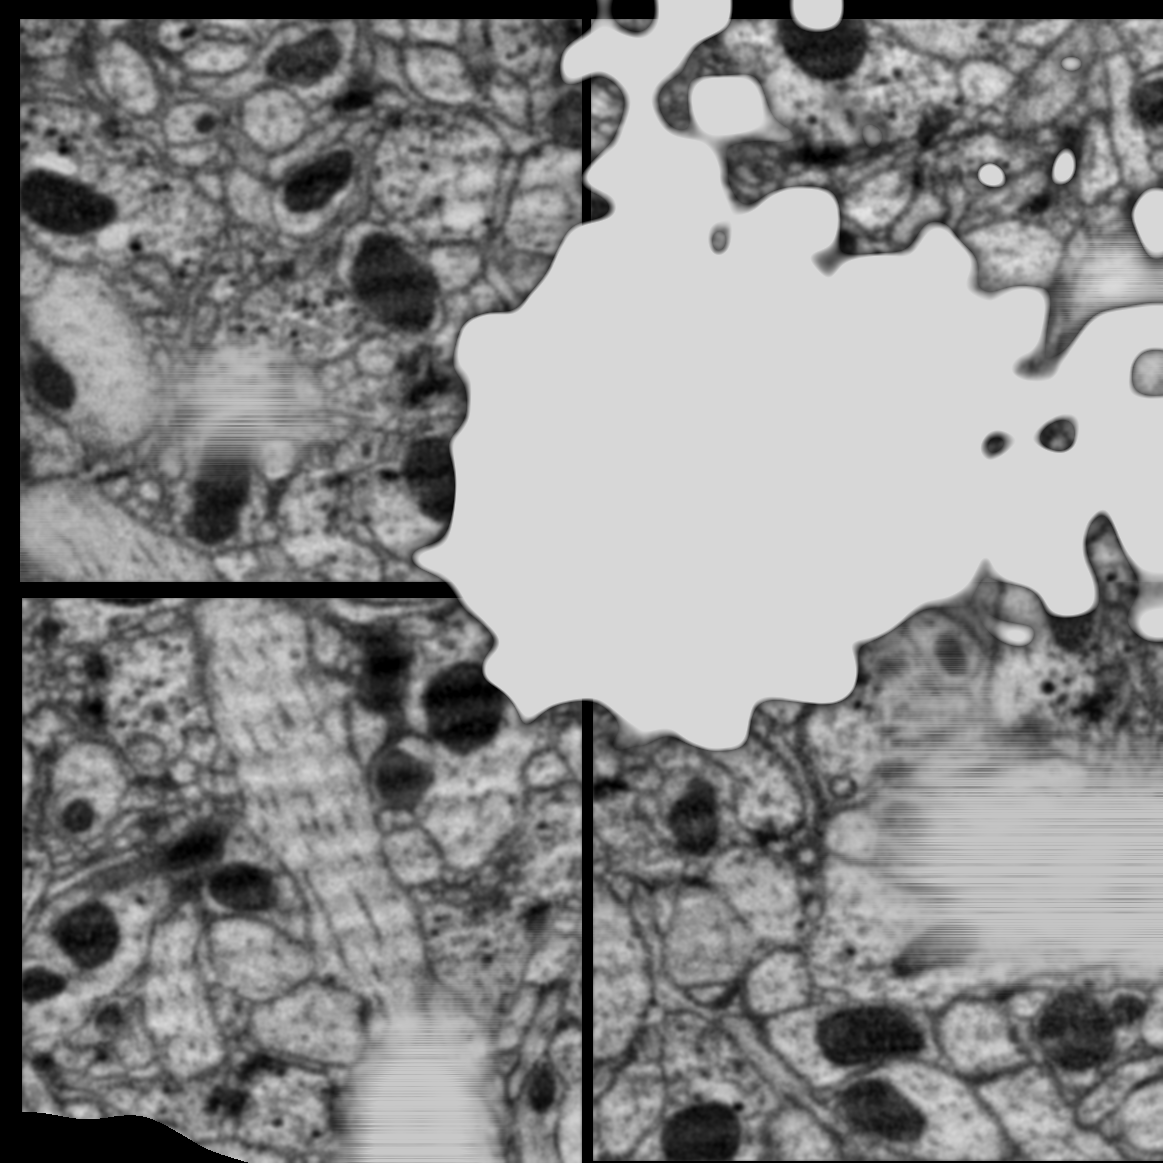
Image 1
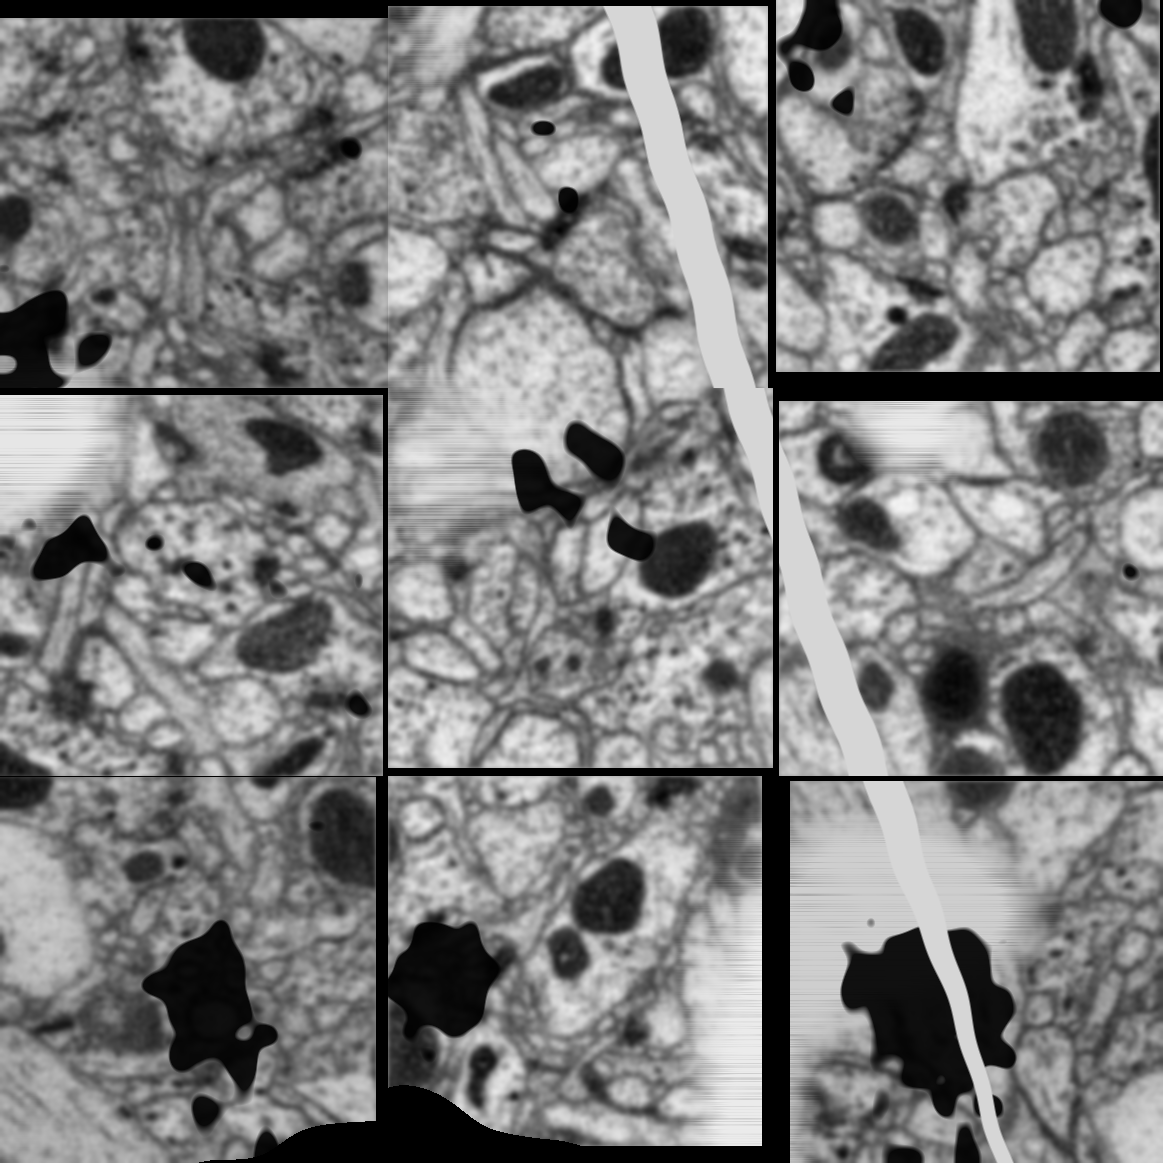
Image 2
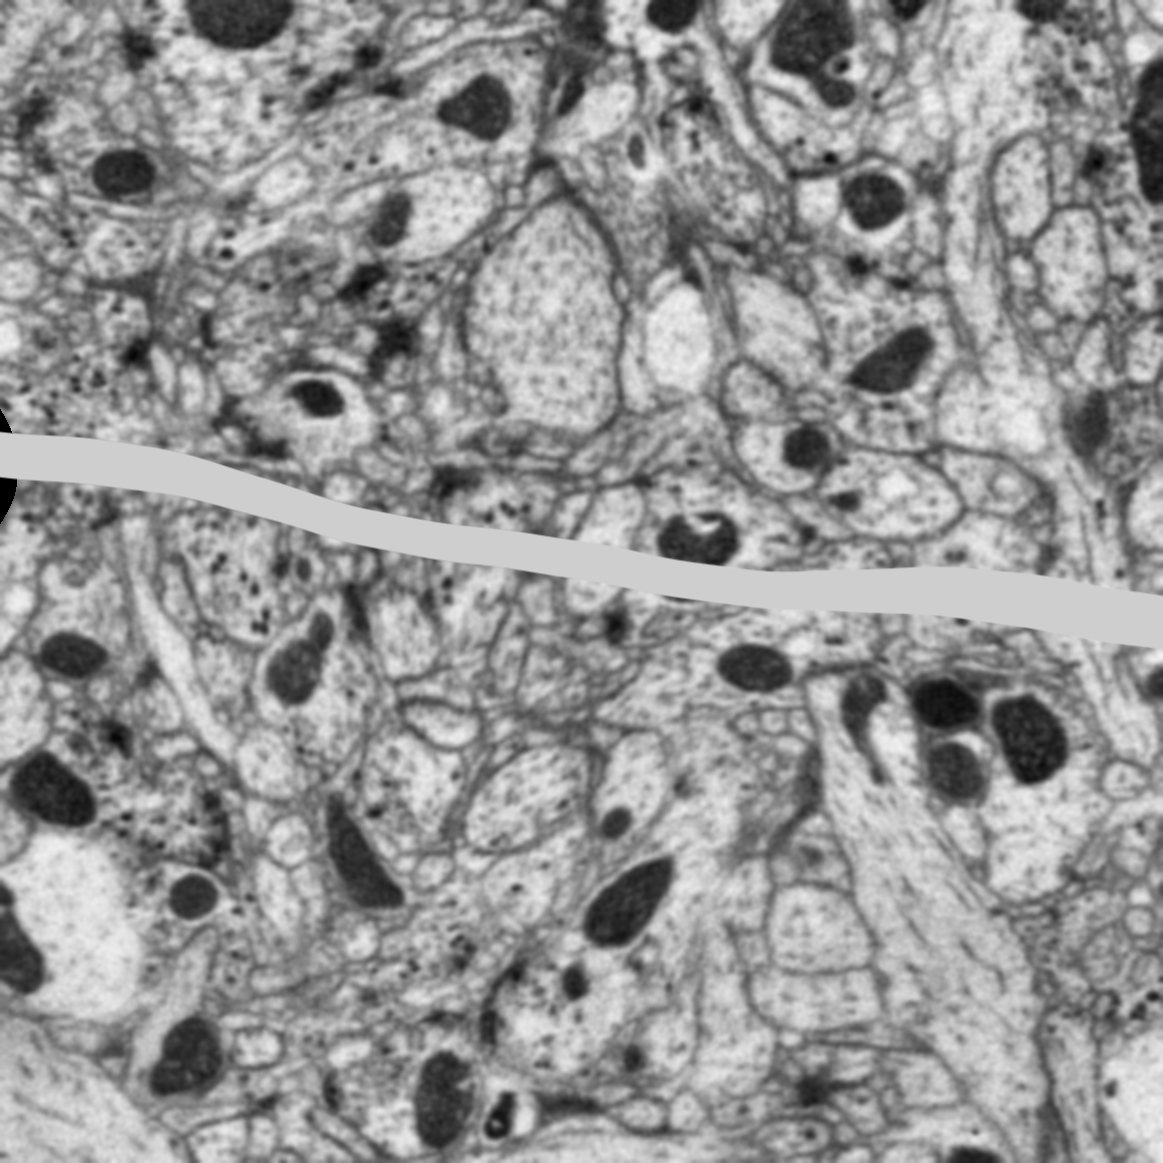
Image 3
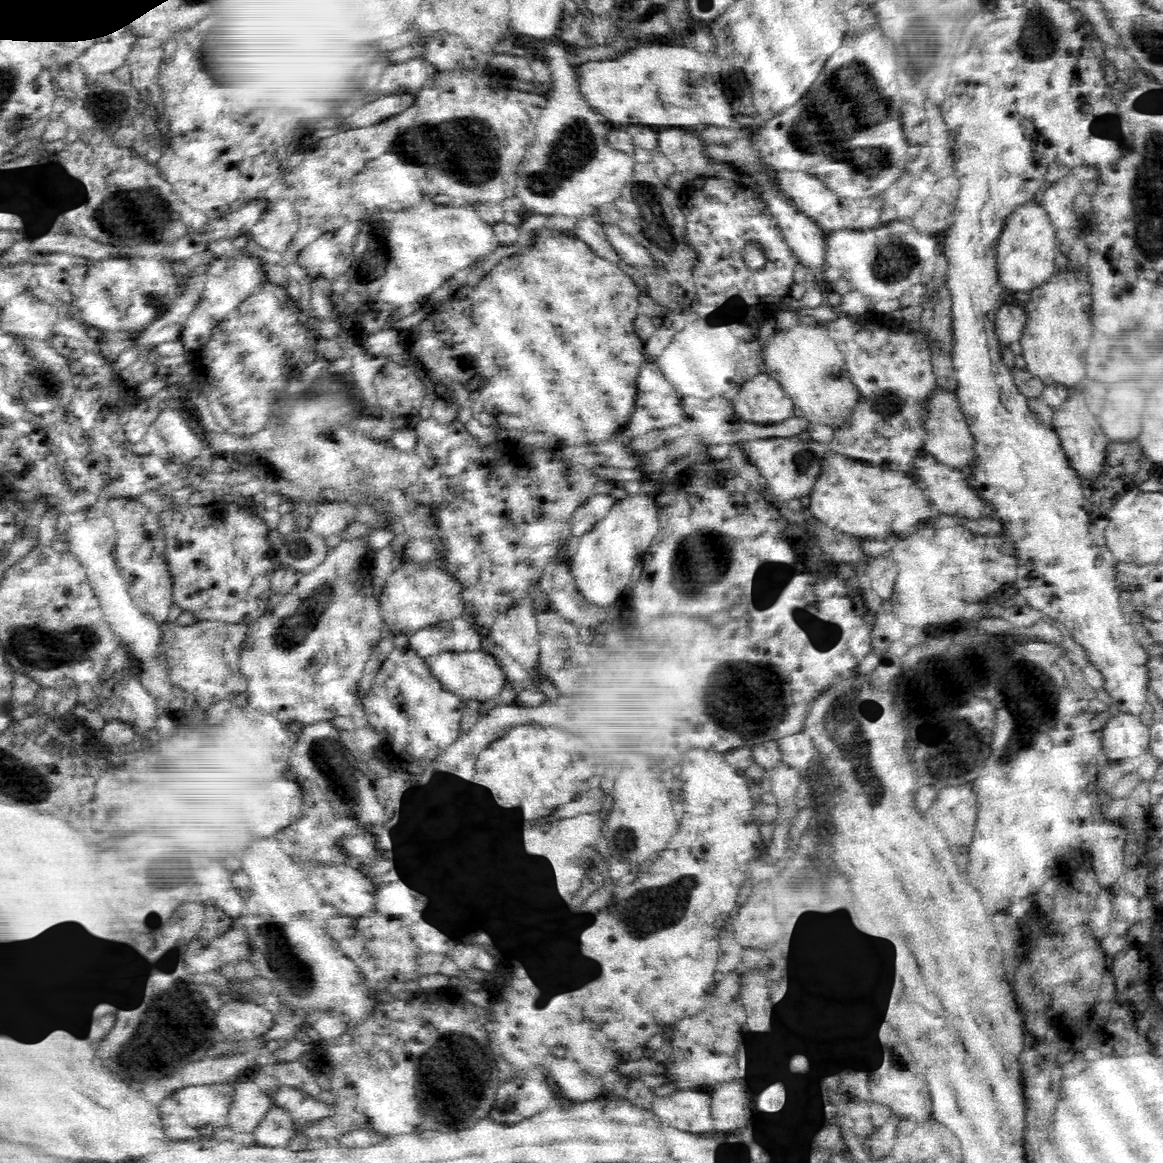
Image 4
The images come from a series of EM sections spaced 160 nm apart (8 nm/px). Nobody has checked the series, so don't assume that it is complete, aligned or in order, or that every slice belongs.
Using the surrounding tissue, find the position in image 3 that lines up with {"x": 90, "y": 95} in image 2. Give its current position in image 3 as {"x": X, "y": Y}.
{"x": 70, "y": 82}

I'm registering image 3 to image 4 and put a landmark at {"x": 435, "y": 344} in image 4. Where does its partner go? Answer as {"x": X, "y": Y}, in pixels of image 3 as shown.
{"x": 438, "y": 318}

